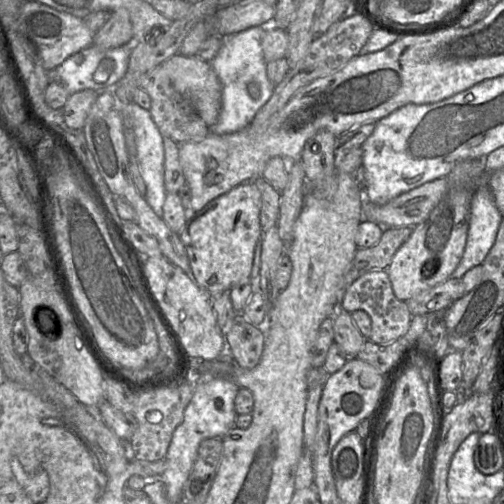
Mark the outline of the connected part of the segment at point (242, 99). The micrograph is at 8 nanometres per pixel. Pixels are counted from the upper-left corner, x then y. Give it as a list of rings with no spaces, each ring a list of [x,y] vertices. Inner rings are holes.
[[[254,26],[222,38],[222,46],[210,62],[222,87],[221,109],[217,122],[209,127],[210,133],[217,135],[231,134],[248,127],[256,113],[271,98],[274,86],[267,77],[267,62],[264,59],[261,40],[267,26]],[[249,83],[259,85],[259,96],[253,97],[247,88]]]

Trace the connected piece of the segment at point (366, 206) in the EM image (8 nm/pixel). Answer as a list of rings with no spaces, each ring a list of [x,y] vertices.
[[[439,178],[402,193],[384,205],[377,205],[363,195],[363,219],[375,222],[384,228],[415,227],[425,221],[431,211],[447,194],[450,182]]]

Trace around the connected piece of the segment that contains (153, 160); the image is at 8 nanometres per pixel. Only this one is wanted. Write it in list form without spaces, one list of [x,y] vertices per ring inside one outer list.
[[[132,101],[128,105],[128,113],[135,135],[136,159],[146,186],[145,199],[156,215],[162,218],[167,194],[164,185],[164,137],[150,110]]]

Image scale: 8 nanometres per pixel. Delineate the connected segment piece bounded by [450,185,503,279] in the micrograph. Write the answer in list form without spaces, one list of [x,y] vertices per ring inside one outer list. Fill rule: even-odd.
[[[480,186],[474,192],[471,201],[469,227],[463,255],[450,278],[462,278],[471,268],[480,265],[484,261],[488,252],[494,245],[502,220],[503,216],[495,204],[493,194],[489,186]]]

